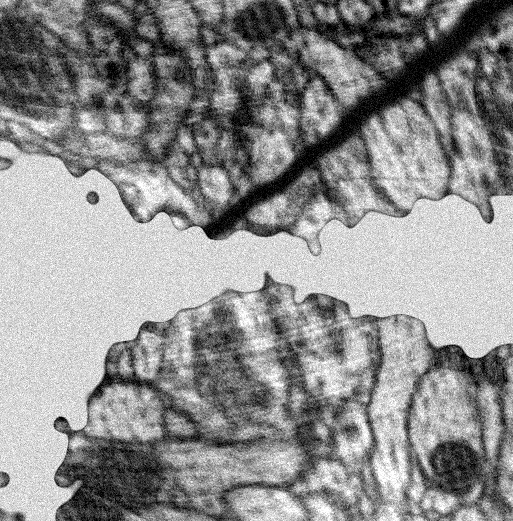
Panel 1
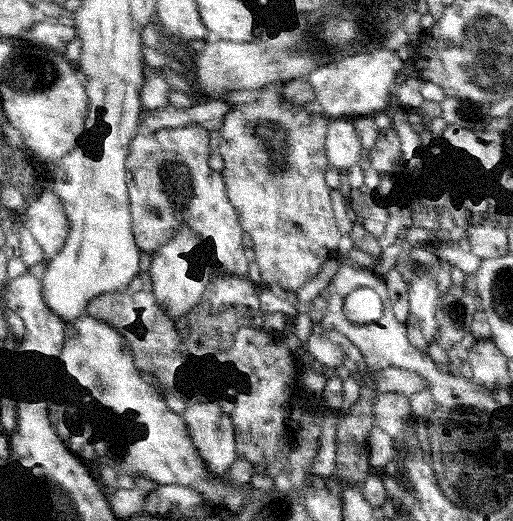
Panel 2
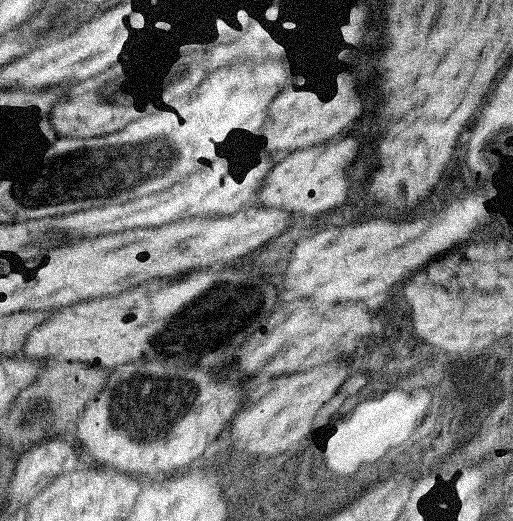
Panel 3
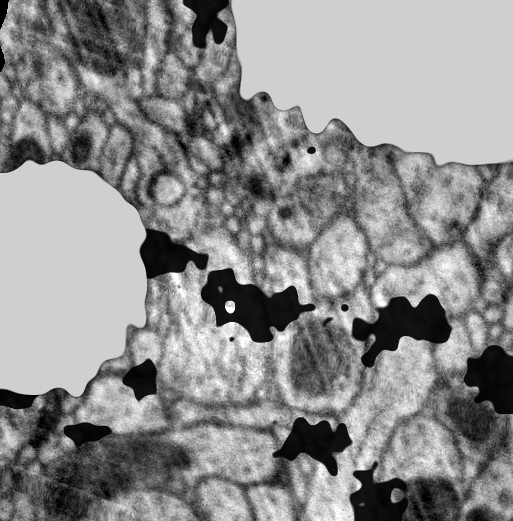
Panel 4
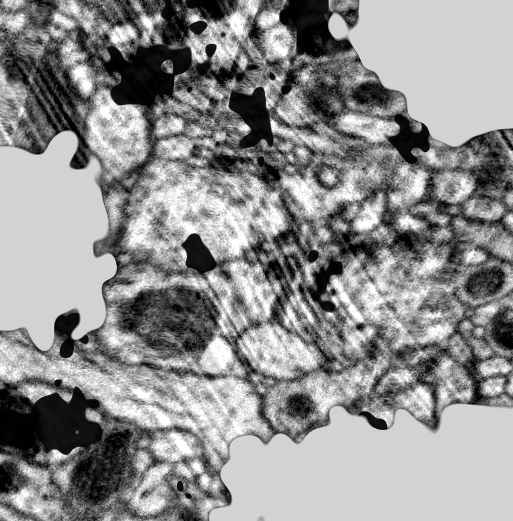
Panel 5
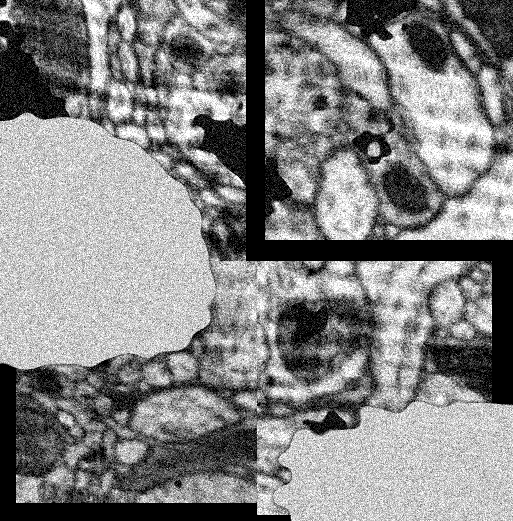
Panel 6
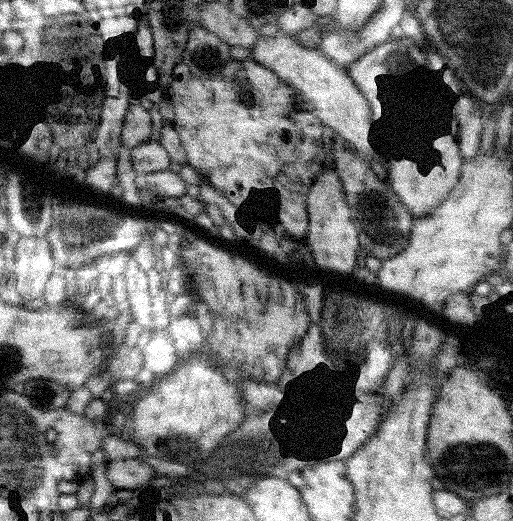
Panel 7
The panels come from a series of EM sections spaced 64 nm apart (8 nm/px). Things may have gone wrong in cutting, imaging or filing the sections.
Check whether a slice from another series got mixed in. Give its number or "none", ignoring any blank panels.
3

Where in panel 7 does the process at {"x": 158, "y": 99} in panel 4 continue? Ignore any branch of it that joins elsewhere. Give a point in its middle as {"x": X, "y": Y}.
{"x": 151, "y": 156}

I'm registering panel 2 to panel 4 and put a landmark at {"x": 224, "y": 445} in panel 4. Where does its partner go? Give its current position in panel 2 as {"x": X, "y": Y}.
{"x": 241, "y": 74}

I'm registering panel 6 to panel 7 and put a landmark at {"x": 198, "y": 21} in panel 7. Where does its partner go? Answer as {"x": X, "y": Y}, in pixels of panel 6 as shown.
{"x": 180, "y": 13}

